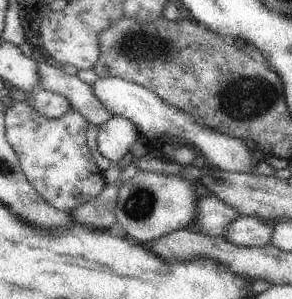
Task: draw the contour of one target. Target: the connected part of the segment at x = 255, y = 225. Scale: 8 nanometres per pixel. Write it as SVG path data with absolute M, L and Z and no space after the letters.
M243 215L229 224L225 239L229 240L231 244L237 244L237 246L267 245L273 228L275 228L275 223L271 222L271 220L266 223L259 216Z

